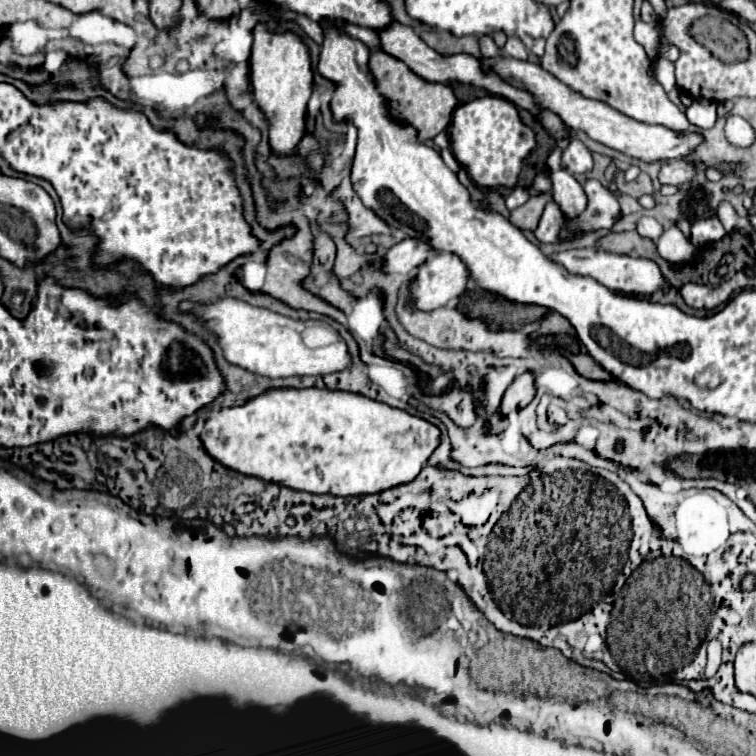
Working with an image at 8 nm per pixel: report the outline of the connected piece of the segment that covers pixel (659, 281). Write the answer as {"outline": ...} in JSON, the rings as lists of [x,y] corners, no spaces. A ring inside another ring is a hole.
{"outline":[[[579,248],[579,250],[559,252],[553,256],[553,260],[563,264],[569,272],[579,274],[579,276],[591,276],[599,284],[603,284],[615,292],[625,292],[625,294],[635,294],[635,296],[651,296],[653,292],[657,292],[657,288],[671,286],[665,280],[665,276],[661,276],[661,268],[657,264],[653,264],[653,260],[649,260],[649,258],[631,258],[631,256],[611,254],[601,248]]]}

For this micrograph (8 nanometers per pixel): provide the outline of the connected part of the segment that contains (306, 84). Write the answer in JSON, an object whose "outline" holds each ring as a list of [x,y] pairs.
{"outline":[[[257,22],[251,50],[251,82],[255,90],[255,102],[269,118],[269,140],[275,154],[279,156],[291,154],[303,136],[307,100],[311,96],[311,80],[313,70],[307,44],[295,32],[271,32],[267,22]]]}

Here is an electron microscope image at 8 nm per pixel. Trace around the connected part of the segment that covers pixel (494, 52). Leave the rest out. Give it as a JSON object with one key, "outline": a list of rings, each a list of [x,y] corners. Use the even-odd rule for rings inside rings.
{"outline":[[[479,36],[479,48],[481,48],[481,54],[483,54],[485,58],[503,56],[503,52],[497,48],[497,44],[491,40],[491,36]]]}

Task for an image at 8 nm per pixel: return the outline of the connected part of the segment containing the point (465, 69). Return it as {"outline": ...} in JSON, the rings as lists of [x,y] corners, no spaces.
{"outline":[[[393,22],[387,30],[379,32],[381,36],[381,46],[383,46],[383,52],[389,52],[391,56],[403,60],[415,74],[419,74],[421,78],[429,80],[429,82],[443,82],[443,84],[471,84],[471,86],[477,86],[477,88],[483,88],[487,90],[489,94],[495,94],[495,96],[501,96],[509,102],[513,102],[515,106],[531,112],[533,116],[539,114],[537,110],[537,102],[533,100],[533,96],[529,96],[529,92],[521,90],[521,88],[515,88],[511,84],[507,84],[501,76],[497,76],[497,72],[485,72],[481,68],[481,60],[475,58],[473,54],[467,54],[467,52],[459,52],[459,54],[449,54],[449,56],[441,56],[439,52],[435,52],[433,48],[429,48],[409,26],[403,26],[403,24],[397,24]]]}

